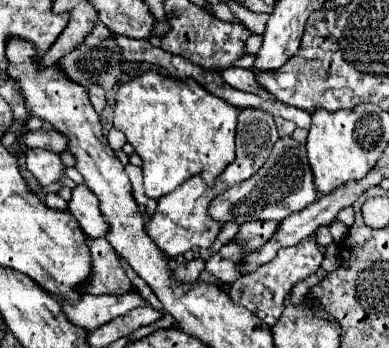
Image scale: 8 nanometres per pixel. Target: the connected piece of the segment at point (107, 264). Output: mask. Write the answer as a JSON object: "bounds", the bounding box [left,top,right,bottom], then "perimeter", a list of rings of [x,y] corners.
{"bounds":[79,238,133,296],"perimeter":[[[89,238],[89,252],[91,252],[91,276],[79,288],[81,292],[89,294],[115,294],[121,296],[129,292],[133,286],[125,276],[123,268],[119,266],[117,252],[105,240]]]}

